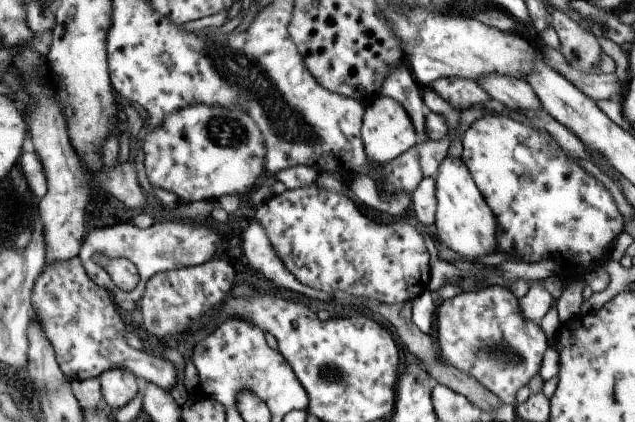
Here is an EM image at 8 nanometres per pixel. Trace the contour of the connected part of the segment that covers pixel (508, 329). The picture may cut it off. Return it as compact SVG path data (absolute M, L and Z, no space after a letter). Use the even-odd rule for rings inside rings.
M498 285L485 286L474 292L460 292L451 299L443 300L435 313L433 339L437 347L437 357L444 364L453 366L457 371L486 387L486 390L496 395L501 403L515 405L515 393L538 373L541 357L548 347L539 324L528 322L521 317L515 295L509 289Z

